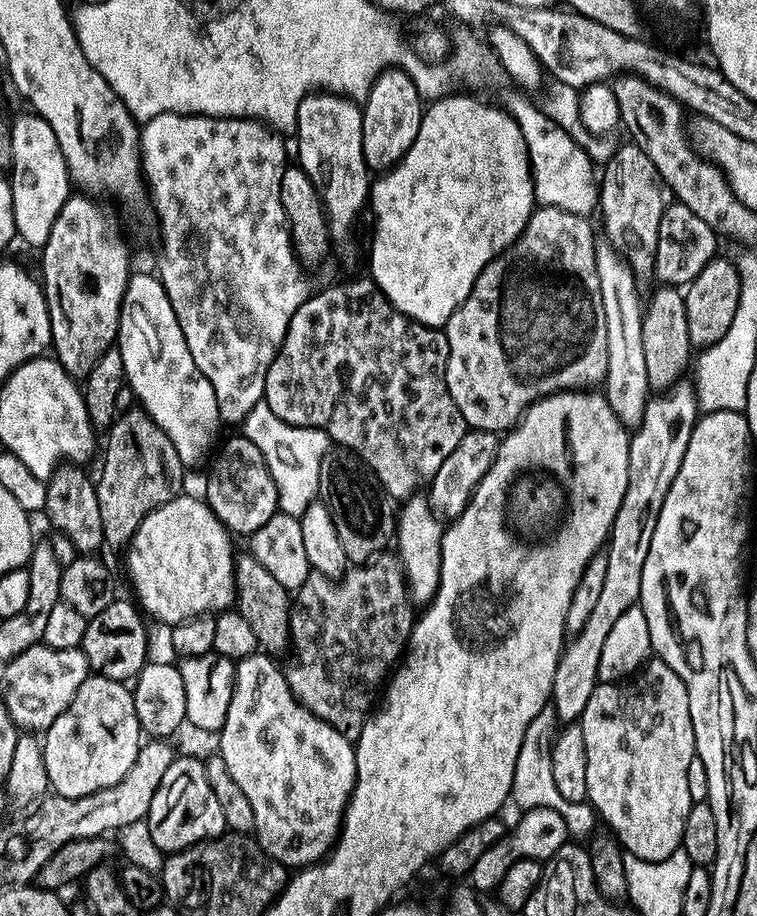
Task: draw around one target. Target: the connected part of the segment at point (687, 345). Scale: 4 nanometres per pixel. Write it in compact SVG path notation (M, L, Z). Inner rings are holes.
M660 286L653 294L652 298L647 299L643 324L642 324L642 351L645 352L645 365L647 382L649 389L654 392L668 391L680 379L685 377L685 370L690 366L693 347L689 340L689 330L687 329L686 306L683 293L674 286Z

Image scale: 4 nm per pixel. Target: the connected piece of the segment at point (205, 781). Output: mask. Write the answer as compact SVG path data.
M180 755L173 758L158 790L154 790L146 821L155 845L163 854L181 852L203 840L225 835L226 818L222 818L222 805L210 786L210 778L206 778L203 759Z

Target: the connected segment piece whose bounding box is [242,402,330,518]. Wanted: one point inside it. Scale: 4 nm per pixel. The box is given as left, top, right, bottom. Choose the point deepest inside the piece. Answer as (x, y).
(293, 454)

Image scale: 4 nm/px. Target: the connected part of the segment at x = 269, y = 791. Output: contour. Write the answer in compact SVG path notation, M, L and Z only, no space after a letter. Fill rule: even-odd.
M263 650L251 652L246 658L235 661L236 673L234 674L234 694L230 698L230 708L226 710L226 722L221 726L218 733L220 739L220 748L218 755L222 762L226 762L226 770L230 770L230 778L238 782L238 787L242 794L250 801L250 806L254 810L254 839L259 844L260 849L270 858L274 858L278 863L283 864L289 870L299 870L308 867L309 864L319 864L329 852L332 851L332 845L336 842L336 837L340 834L340 823L344 821L344 811L348 805L350 794L354 790L356 781L356 749L353 741L347 740L334 726L322 722L310 710L306 710L294 698L290 690L288 680L284 677L284 671L281 665L276 665L271 655Z

